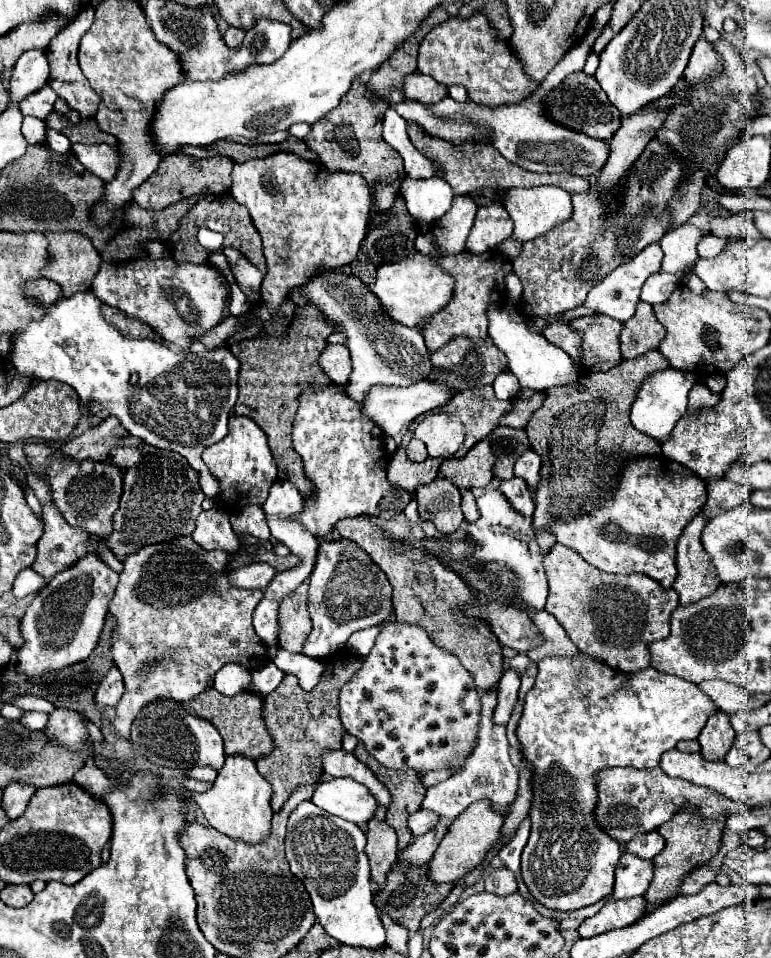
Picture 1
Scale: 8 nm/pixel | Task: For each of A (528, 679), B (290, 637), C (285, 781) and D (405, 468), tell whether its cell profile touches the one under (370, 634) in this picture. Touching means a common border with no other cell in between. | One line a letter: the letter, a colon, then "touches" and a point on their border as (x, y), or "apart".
A: apart
B: apart
C: touches (354, 652)
D: apart

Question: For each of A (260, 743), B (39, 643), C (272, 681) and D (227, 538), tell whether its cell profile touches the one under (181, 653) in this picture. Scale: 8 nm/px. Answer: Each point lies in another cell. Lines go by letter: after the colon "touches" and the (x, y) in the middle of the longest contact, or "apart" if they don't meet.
A: touches (194, 696)
B: touches (113, 594)
C: touches (259, 665)
D: touches (207, 549)

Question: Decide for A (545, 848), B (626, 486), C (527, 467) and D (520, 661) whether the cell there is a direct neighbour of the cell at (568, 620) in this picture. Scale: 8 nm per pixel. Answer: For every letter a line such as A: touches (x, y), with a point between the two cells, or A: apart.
A: touches (610, 665)
B: touches (612, 572)
C: apart
D: apart

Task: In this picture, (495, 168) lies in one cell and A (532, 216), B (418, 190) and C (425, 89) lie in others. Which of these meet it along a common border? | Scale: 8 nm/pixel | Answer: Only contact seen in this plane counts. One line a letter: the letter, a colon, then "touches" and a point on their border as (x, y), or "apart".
A: touches (541, 185)
B: touches (446, 183)
C: apart

